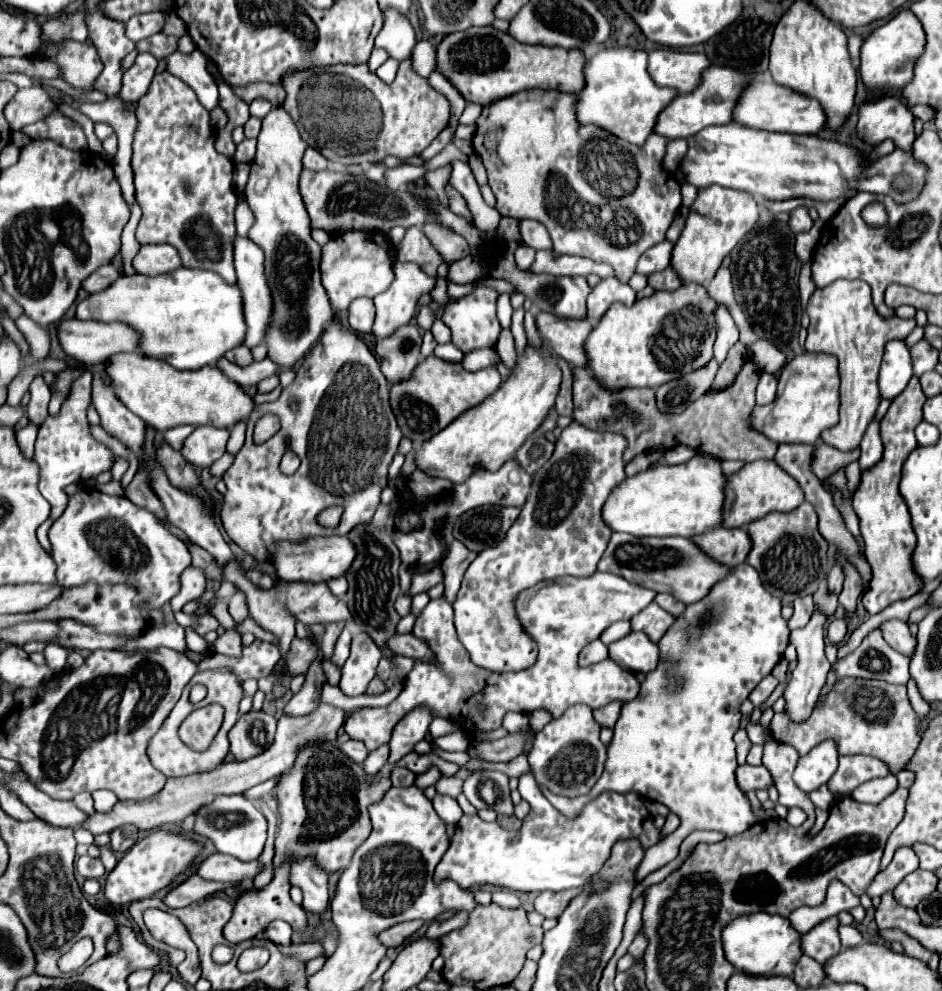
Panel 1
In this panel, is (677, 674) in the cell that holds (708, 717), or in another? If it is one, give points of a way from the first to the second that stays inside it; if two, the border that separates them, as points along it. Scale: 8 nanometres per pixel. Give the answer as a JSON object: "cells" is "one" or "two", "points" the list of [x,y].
{"cells":"one","points":[[701,688]]}

